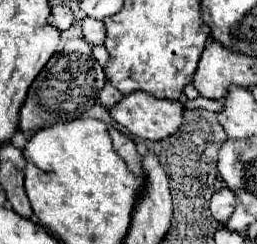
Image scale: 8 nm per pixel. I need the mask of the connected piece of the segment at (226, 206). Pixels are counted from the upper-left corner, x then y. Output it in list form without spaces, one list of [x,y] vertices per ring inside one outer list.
[[[222,188],[222,190],[214,192],[214,196],[210,198],[210,212],[218,222],[226,222],[230,218],[230,214],[234,212],[234,204],[236,204],[236,198],[234,198],[232,190]]]

